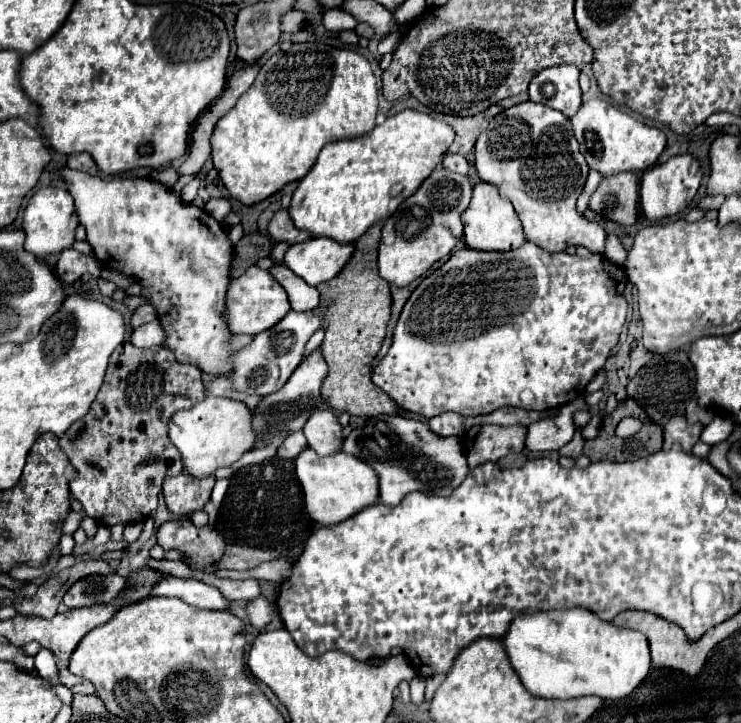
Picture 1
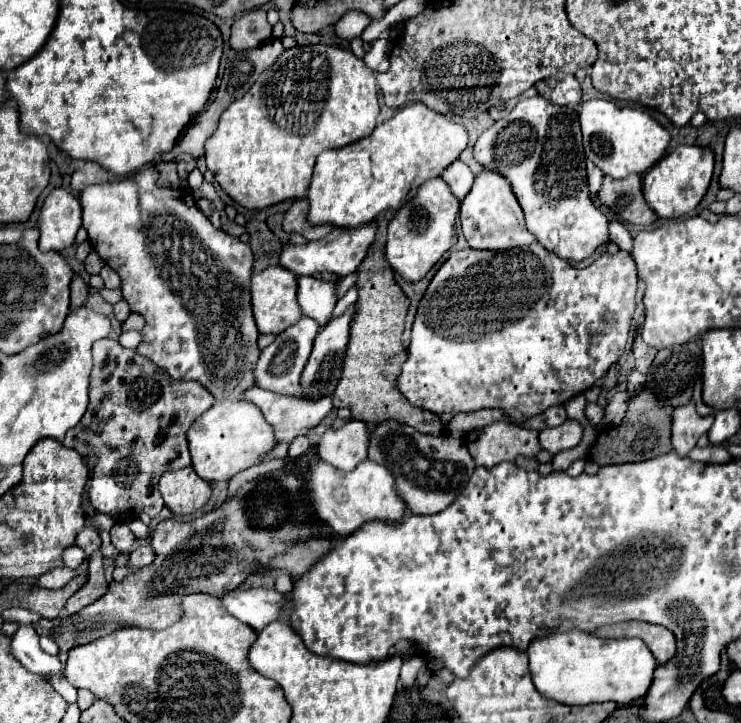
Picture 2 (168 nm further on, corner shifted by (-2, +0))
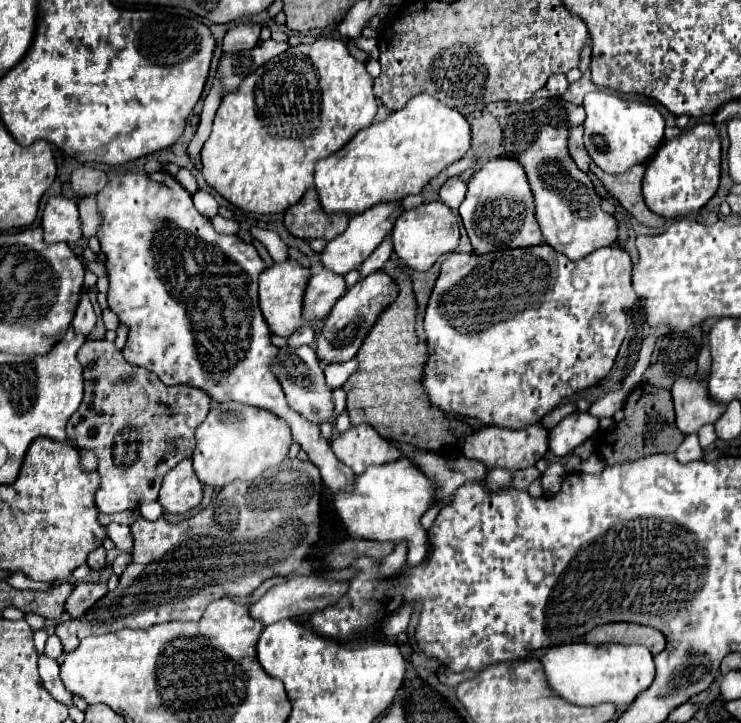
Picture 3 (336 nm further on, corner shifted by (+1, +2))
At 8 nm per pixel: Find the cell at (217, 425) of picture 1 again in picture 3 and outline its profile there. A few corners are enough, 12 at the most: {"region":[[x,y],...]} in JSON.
{"region":[[215,405],[193,469],[223,489],[279,465],[293,443],[267,409]]}

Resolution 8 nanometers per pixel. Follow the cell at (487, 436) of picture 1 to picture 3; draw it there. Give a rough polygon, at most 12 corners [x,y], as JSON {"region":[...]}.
{"region":[[481,427],[463,455],[497,469],[527,469],[549,449],[549,431]]}

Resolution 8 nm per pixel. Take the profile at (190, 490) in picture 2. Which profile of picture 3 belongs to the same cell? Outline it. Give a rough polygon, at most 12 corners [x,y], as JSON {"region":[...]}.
{"region":[[191,459],[171,469],[159,493],[167,513],[187,513],[203,499]]}

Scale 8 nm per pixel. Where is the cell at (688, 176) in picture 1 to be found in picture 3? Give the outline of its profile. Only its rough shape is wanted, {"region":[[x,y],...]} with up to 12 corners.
{"region":[[699,121],[647,163],[643,197],[667,219],[717,193],[721,137]]}

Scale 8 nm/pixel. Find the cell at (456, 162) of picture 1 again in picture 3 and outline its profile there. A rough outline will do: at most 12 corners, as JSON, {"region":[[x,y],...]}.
{"region":[[447,179],[439,199],[455,211],[465,199],[467,183]]}

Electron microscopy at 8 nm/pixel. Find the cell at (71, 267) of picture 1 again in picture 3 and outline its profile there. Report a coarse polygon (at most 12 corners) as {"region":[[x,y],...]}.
{"region":[[87,293],[81,295],[71,327],[89,335],[95,327],[95,311]]}

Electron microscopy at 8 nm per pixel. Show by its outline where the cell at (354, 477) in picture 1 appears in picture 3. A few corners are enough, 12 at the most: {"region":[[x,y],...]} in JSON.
{"region":[[409,459],[373,465],[335,495],[351,537],[427,554],[433,481]]}

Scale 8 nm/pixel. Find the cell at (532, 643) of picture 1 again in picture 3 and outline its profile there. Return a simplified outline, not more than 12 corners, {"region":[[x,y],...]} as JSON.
{"region":[[559,645],[541,659],[573,705],[631,705],[655,677],[643,645]]}

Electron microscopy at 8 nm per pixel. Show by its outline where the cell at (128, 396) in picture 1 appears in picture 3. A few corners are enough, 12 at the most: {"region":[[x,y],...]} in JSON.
{"region":[[77,353],[85,397],[67,439],[97,455],[97,509],[159,497],[195,451],[201,389]]}

